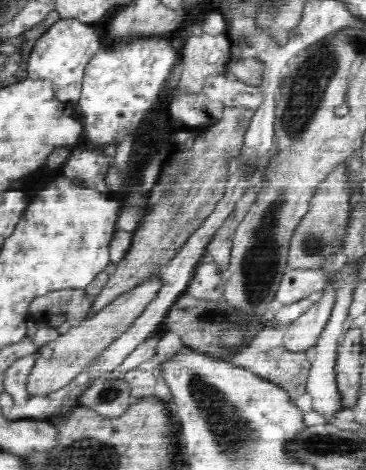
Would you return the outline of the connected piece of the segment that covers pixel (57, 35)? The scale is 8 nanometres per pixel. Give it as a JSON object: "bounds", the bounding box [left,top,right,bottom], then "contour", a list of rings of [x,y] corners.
{"bounds":[27,18,101,103],"contour":[[[76,18],[59,19],[35,41],[27,61],[28,78],[51,81],[56,97],[60,101],[73,103],[80,97],[86,66],[101,48],[99,34],[91,24]]]}

